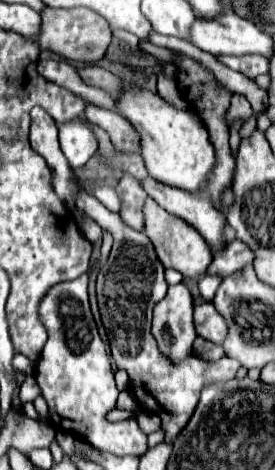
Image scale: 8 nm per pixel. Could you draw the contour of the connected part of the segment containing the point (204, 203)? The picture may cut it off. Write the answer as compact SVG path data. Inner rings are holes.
M150 176L140 180L140 184L146 194L154 198L166 212L190 222L214 250L220 250L228 242L226 216L212 206L208 196L190 194L174 186L166 186Z

